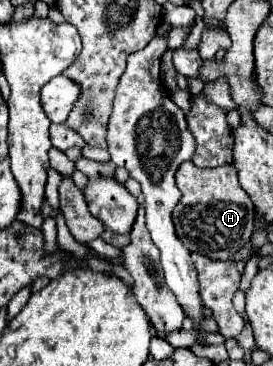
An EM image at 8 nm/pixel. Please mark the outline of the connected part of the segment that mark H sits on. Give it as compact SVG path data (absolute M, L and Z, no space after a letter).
M185 161L175 173L175 181L181 191L181 201L173 211L173 223L177 237L189 251L227 261L245 243L249 243L255 231L255 209L249 195L241 189L233 165L197 169L191 161Z

